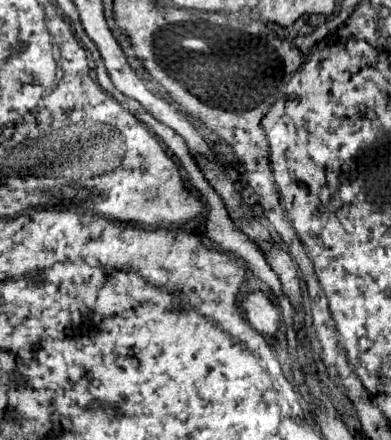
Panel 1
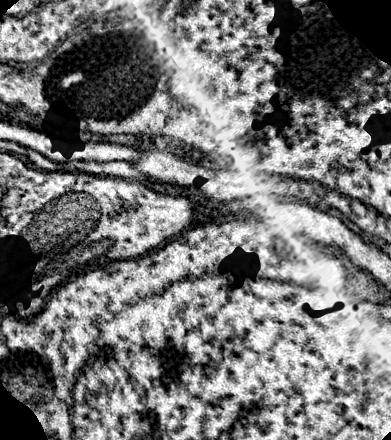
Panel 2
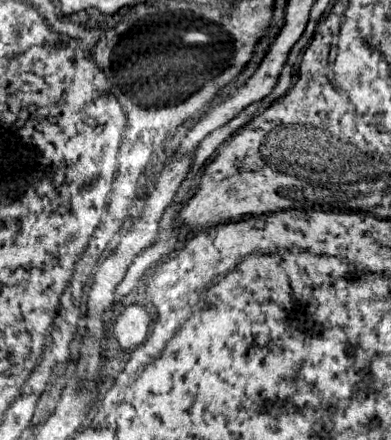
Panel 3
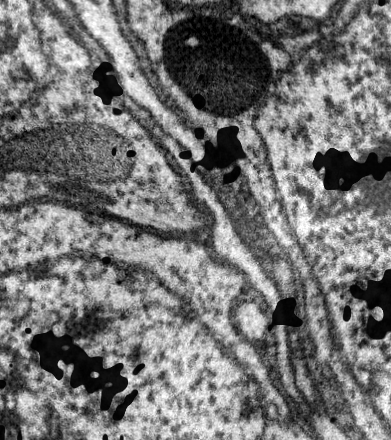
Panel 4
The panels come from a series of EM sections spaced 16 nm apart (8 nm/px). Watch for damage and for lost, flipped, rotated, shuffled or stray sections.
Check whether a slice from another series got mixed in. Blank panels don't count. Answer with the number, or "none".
none

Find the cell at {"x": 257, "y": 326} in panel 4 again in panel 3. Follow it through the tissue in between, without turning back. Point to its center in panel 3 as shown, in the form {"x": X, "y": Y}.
{"x": 133, "y": 329}

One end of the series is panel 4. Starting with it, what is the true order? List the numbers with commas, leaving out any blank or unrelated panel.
4, 1, 3, 2

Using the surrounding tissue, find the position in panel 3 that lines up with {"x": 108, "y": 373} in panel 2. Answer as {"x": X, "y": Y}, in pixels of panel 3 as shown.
{"x": 361, "y": 291}

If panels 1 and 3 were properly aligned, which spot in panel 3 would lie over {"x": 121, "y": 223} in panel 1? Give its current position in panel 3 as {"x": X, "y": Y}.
{"x": 263, "y": 213}

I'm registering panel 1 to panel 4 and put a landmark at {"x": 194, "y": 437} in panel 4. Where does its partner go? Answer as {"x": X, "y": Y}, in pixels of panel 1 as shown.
{"x": 206, "y": 428}

